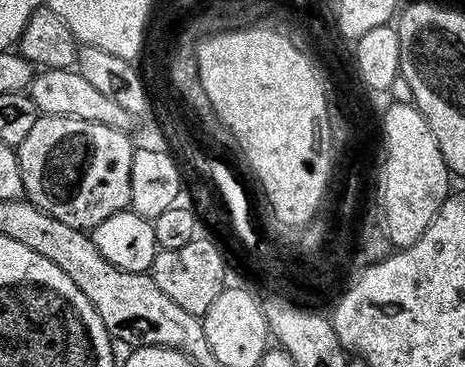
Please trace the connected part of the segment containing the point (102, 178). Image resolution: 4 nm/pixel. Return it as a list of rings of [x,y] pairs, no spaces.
[[[39,116],[36,127],[32,127],[32,135],[28,135],[28,139],[24,139],[24,143],[17,146],[16,149],[18,162],[24,175],[24,187],[26,188],[26,197],[28,198],[29,204],[35,205],[37,209],[47,213],[50,217],[56,218],[57,221],[63,221],[64,224],[70,225],[74,229],[97,231],[112,214],[121,213],[131,208],[132,163],[134,162],[136,145],[133,145],[133,143],[129,141],[130,139],[131,138],[125,133],[121,133],[115,129],[109,129],[106,125],[96,125],[93,121],[81,121],[79,117]]]

